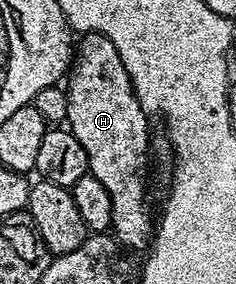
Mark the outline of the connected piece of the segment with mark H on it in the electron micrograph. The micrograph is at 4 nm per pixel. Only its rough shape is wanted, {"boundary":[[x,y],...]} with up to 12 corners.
{"boundary":[[106,36],[75,43],[67,129],[110,192],[111,233],[143,251],[148,122]]}

